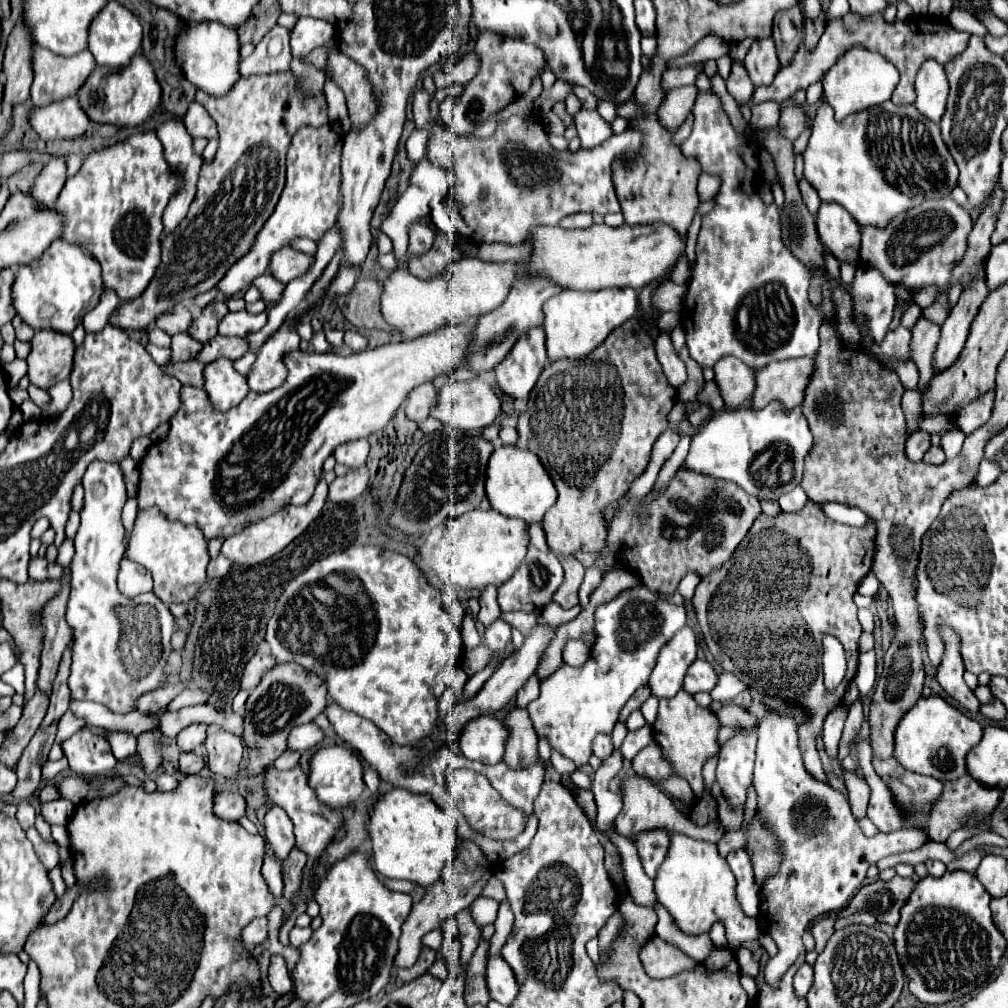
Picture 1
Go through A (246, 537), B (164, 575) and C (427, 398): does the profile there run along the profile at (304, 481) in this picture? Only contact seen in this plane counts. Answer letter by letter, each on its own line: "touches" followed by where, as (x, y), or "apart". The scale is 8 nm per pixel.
A: touches (277, 510)
B: touches (176, 520)
C: touches (414, 388)

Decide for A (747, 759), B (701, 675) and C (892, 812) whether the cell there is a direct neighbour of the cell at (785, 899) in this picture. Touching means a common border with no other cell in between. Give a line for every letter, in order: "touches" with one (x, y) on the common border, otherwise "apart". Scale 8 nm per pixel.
A: touches (754, 756)
B: apart
C: touches (892, 830)

